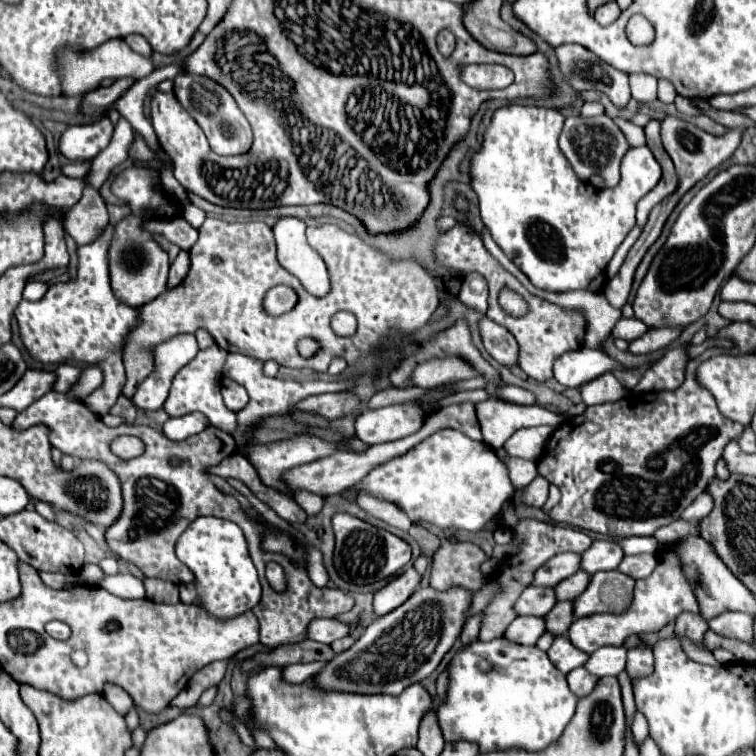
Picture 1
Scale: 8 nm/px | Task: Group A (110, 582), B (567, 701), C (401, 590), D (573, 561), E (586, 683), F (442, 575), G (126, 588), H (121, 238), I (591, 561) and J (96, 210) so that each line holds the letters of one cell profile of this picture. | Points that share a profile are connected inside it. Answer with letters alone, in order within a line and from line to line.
A G
B
C
D
E
F
H
I
J

